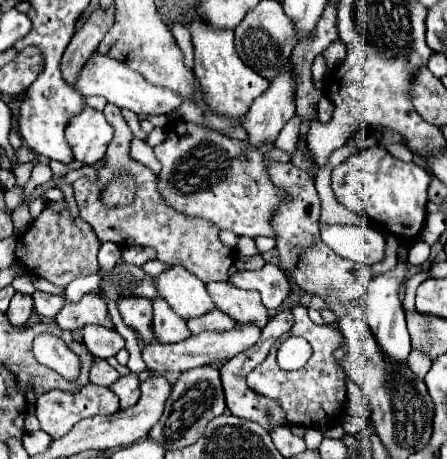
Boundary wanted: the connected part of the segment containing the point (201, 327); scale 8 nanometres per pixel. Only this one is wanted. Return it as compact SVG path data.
M212 309L212 311L208 311L208 315L188 319L186 325L188 325L190 333L202 333L202 331L226 331L226 329L232 329L236 323L234 323L234 319L228 319L226 313Z

